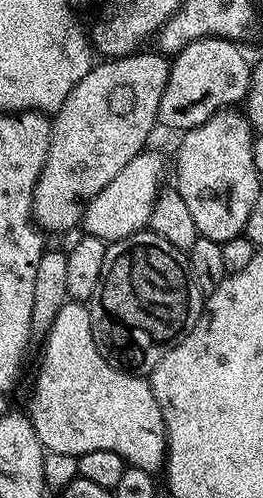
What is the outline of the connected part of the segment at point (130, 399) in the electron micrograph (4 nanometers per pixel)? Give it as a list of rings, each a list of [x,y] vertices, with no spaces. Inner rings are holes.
[[[67,303],[50,324],[46,337],[46,350],[42,353],[42,362],[38,365],[38,374],[34,377],[34,394],[30,397],[30,409],[28,416],[36,435],[40,439],[43,450],[51,454],[63,453],[64,455],[79,458],[88,451],[113,451],[120,455],[127,466],[135,469],[143,469],[149,473],[157,474],[166,464],[166,428],[164,427],[164,415],[160,411],[160,403],[156,403],[156,395],[152,391],[149,380],[145,376],[135,375],[117,364],[111,363],[96,347],[94,336],[92,335],[92,323],[90,322],[90,311],[85,304]]]

